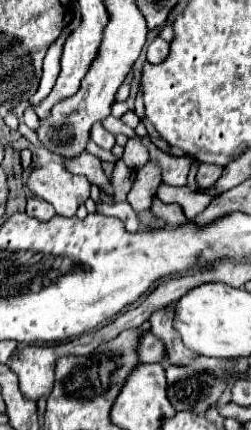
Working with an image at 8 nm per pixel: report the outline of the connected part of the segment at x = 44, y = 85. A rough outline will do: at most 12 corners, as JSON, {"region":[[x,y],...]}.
{"region":[[68,30],[48,48],[38,92],[30,98],[36,108],[52,90],[60,72],[60,52]]}

